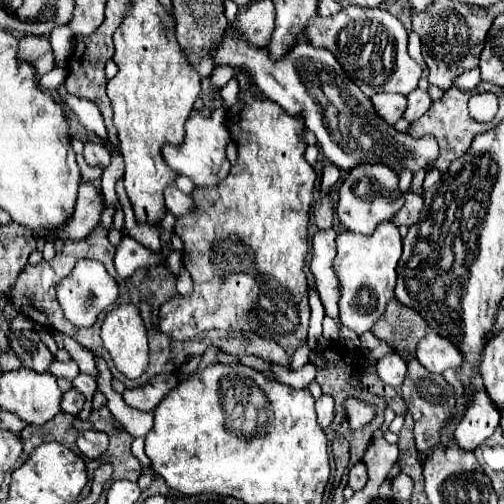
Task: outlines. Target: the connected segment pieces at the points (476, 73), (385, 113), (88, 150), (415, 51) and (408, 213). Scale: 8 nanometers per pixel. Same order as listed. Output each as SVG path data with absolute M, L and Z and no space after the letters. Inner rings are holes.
M478 68L462 74L462 76L456 78L456 82L454 82L456 88L464 88L464 90L474 90L478 84L480 84L480 70L478 70Z
M374 94L372 104L376 112L388 122L396 124L404 116L404 106L406 106L406 96L402 94Z
M86 144L84 146L84 158L88 166L100 166L106 168L110 164L110 152L104 144Z
M410 32L410 38L408 38L408 52L410 52L410 56L412 56L418 64L422 64L422 62L424 62L424 58L422 58L420 38L418 38L418 34L416 34L416 32Z
M406 192L406 202L400 208L400 212L392 218L392 222L396 226L412 226L412 224L416 224L416 218L418 218L420 210L422 210L422 198L418 194Z

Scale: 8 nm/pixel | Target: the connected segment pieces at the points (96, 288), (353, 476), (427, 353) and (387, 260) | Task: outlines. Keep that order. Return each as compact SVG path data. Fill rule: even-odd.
M80 260L72 274L66 276L58 284L58 302L64 310L64 316L74 324L74 326L92 326L102 310L108 310L118 298L118 286L106 272L102 262L96 260Z
M356 462L352 468L350 468L350 478L348 478L348 486L352 490L362 490L364 484L368 480L368 470L366 470L366 464L364 462Z
M428 332L416 350L416 358L418 362L436 374L442 374L448 368L458 368L462 358L462 352L458 346L454 346L452 342L448 342L446 338L438 336L436 332Z
M382 222L372 236L362 236L350 230L338 234L334 270L340 282L340 322L358 336L372 330L380 314L386 310L388 300L394 298L396 266L400 256L402 240L398 228L392 222Z

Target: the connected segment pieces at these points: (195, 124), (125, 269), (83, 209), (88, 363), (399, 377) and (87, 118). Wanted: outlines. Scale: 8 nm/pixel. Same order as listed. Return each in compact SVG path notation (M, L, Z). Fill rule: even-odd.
M222 108L214 110L208 116L204 116L204 114L190 116L186 122L184 144L180 148L174 148L174 146L164 148L166 164L174 172L188 176L196 186L214 186L214 184L222 182L230 170L230 162L226 158L226 146L230 142L230 134L224 124L224 118L226 118L226 112Z
M124 236L122 242L116 248L114 256L114 268L122 280L128 280L138 268L148 268L154 264L160 264L162 256L150 252L142 244L138 244L132 236Z
M84 182L80 186L76 212L74 212L72 220L56 236L48 234L48 238L50 240L58 240L58 238L62 238L62 240L68 240L68 238L70 240L80 240L80 238L86 238L100 224L102 212L104 212L102 190L96 188L90 182Z
M54 332L54 340L56 340L58 348L66 348L70 352L74 362L80 366L80 372L90 374L94 380L98 378L98 368L96 368L96 362L94 362L94 354L90 350L84 350L76 340L72 340L72 338L68 338L60 332Z
M388 352L386 356L382 356L376 362L376 374L386 386L400 388L404 382L404 376L406 376L406 364L398 354Z
M64 84L58 86L58 94L60 94L60 98L66 102L66 106L78 116L78 120L82 120L82 124L84 124L90 132L94 132L94 134L100 136L102 140L108 141L102 112L100 112L100 108L98 108L94 102L84 100L84 98L76 98L76 96L68 94L66 88L64 88Z

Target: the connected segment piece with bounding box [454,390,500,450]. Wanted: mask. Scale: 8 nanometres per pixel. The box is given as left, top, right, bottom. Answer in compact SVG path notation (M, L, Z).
M478 390L470 408L464 414L464 420L456 426L454 436L464 450L474 450L490 434L494 434L494 430L498 428L498 420L500 412L496 410L496 406L492 406L488 394L484 390Z

